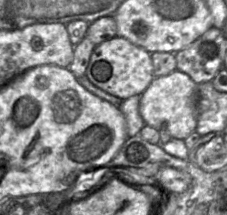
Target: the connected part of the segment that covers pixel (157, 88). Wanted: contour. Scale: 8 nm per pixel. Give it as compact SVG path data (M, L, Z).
M175 70L166 76L155 77L141 94L139 112L145 125L166 130L172 138L185 140L196 131L198 122L196 84L189 75Z

